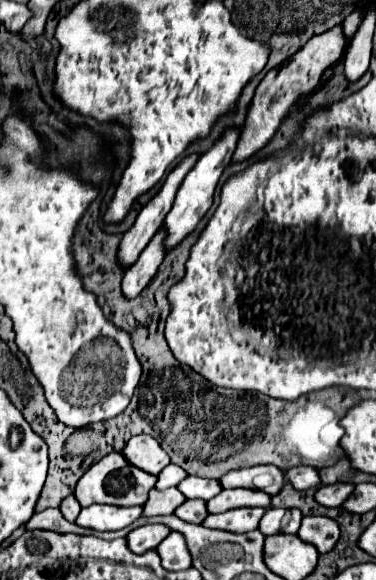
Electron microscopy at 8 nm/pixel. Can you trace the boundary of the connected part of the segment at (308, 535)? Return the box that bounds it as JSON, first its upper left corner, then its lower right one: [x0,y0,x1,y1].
[297,516,339,554]

